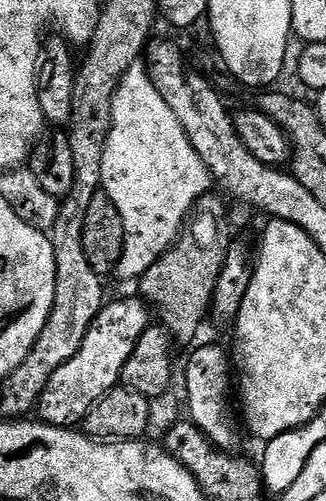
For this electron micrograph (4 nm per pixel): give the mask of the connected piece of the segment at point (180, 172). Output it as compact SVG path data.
M136 63L125 71L119 92L111 100L111 124L113 128L107 136L105 159L101 163L101 189L113 207L121 211L121 219L125 223L125 247L114 276L135 283L145 275L145 271L149 271L149 267L153 267L153 263L157 263L166 249L174 245L185 228L189 214L196 208L194 205L212 192L213 182L201 155L193 151L193 143L189 143L185 127L181 127L181 123L177 123L177 115L169 111L169 103L157 95L157 87L153 87L146 64Z

